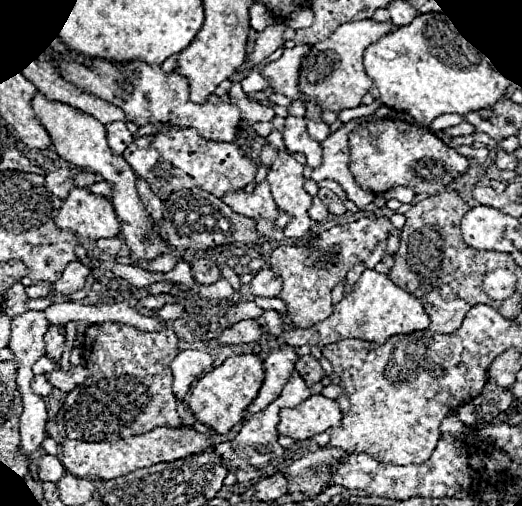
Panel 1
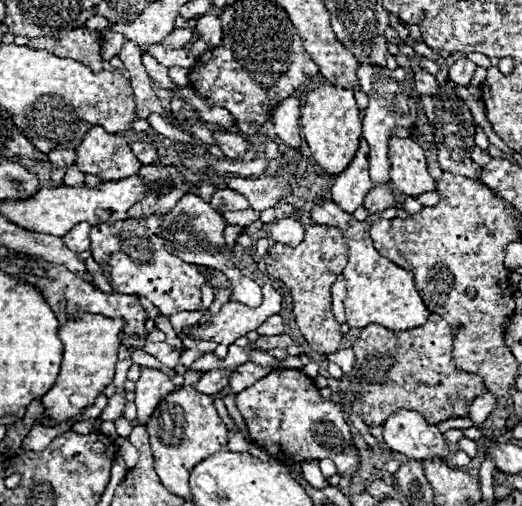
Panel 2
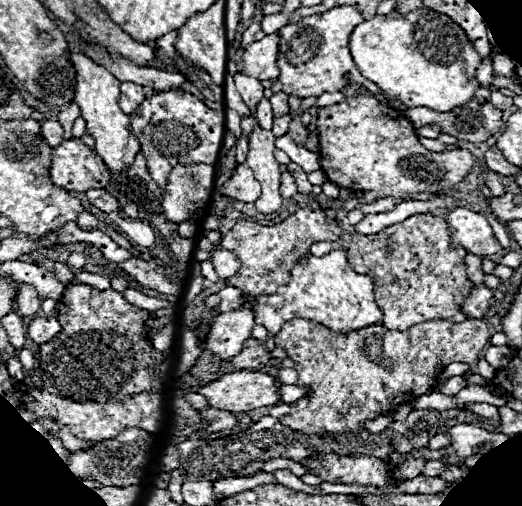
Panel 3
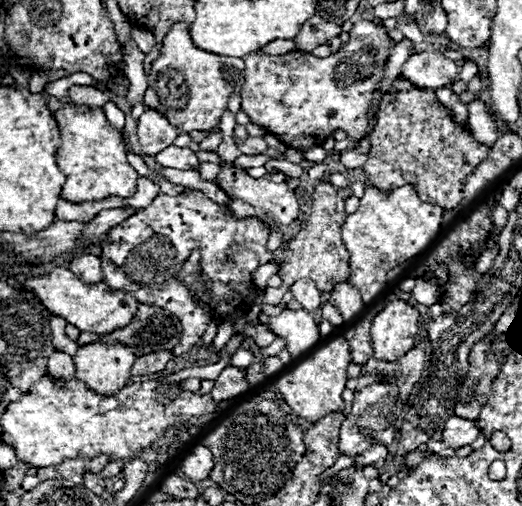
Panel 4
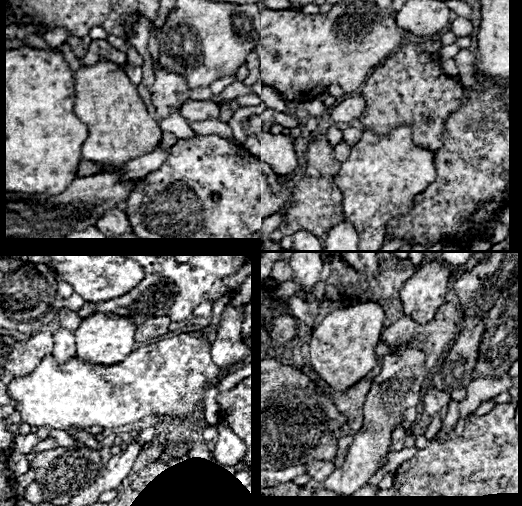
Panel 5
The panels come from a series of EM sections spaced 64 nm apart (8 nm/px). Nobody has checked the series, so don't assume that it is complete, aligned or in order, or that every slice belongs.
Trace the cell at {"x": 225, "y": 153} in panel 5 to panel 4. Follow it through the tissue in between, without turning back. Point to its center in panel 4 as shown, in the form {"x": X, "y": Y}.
{"x": 143, "y": 256}

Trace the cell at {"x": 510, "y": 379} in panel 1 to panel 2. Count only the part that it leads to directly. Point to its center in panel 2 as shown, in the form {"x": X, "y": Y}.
{"x": 519, "y": 326}

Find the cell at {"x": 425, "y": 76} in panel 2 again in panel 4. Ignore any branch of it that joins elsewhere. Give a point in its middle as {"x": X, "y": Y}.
{"x": 411, "y": 436}

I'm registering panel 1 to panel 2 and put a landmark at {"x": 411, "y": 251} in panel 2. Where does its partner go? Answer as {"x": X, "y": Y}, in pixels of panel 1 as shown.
{"x": 368, "y": 360}

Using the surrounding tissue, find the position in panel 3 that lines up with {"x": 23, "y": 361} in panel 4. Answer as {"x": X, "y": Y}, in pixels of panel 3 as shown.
{"x": 24, "y": 104}

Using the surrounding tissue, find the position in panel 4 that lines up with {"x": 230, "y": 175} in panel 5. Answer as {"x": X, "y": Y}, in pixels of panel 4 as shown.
{"x": 212, "y": 229}

